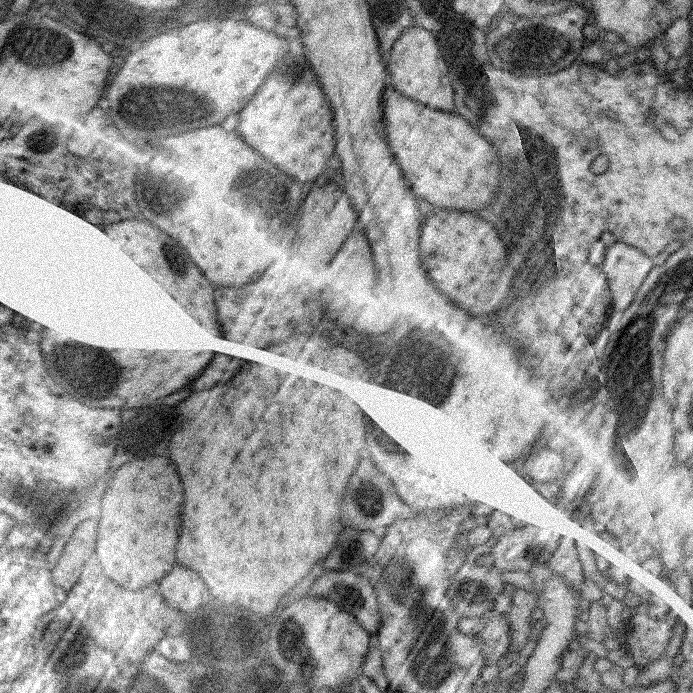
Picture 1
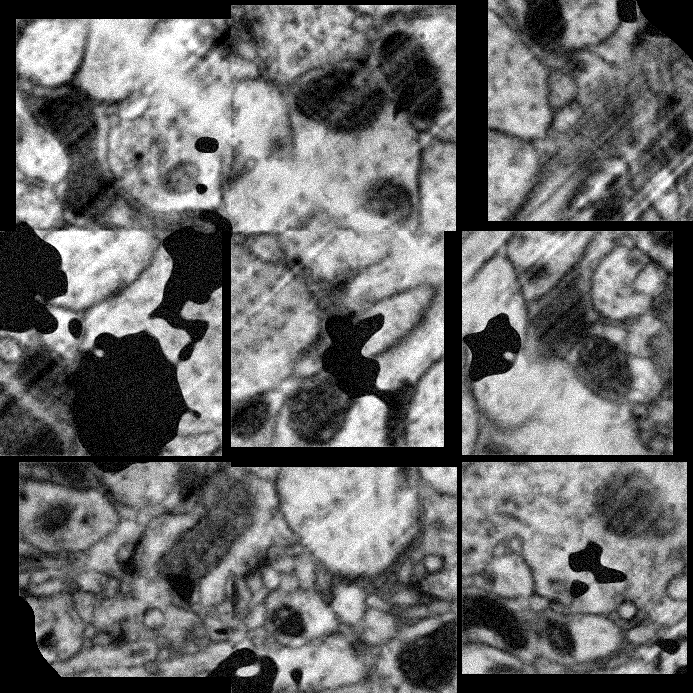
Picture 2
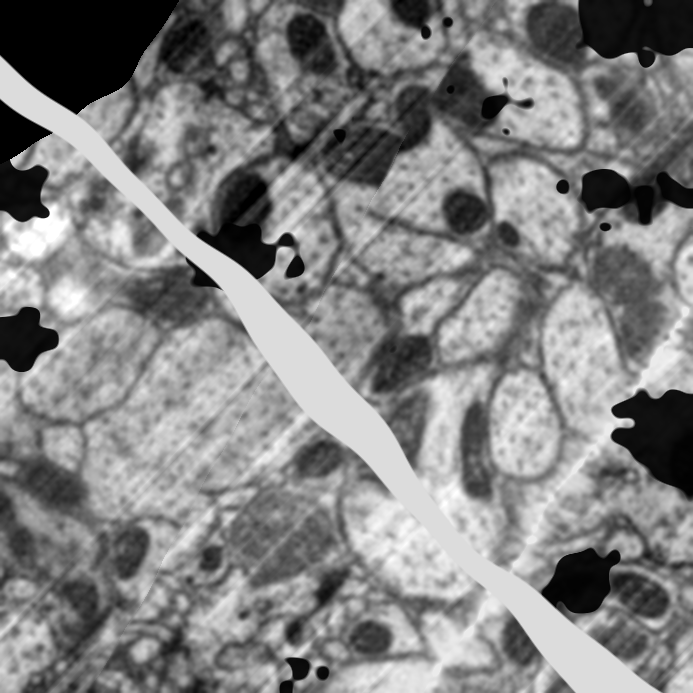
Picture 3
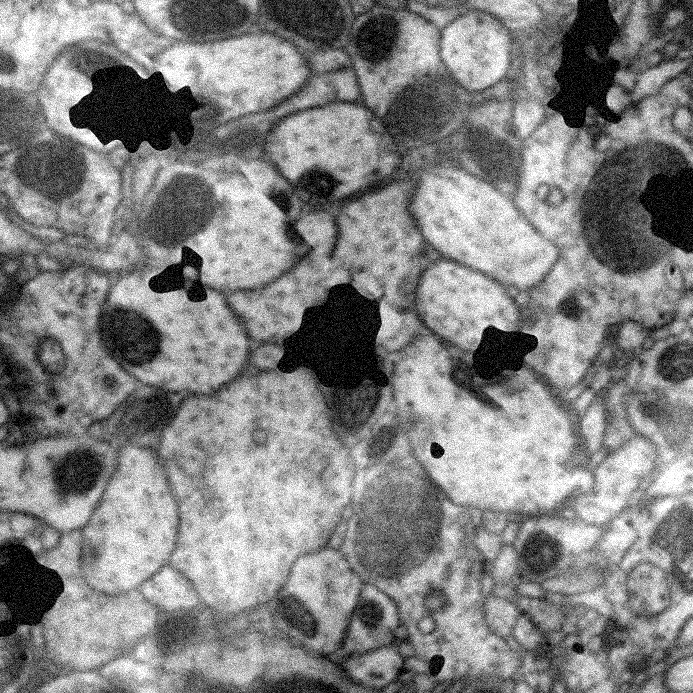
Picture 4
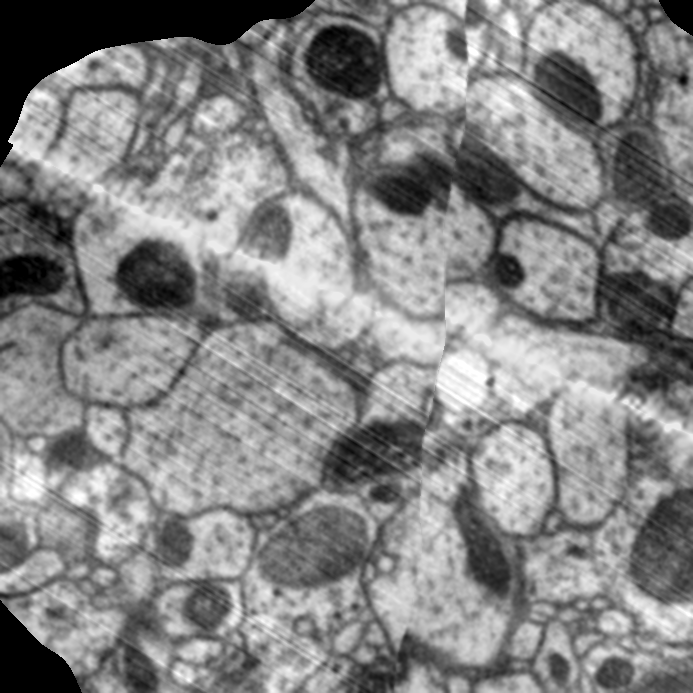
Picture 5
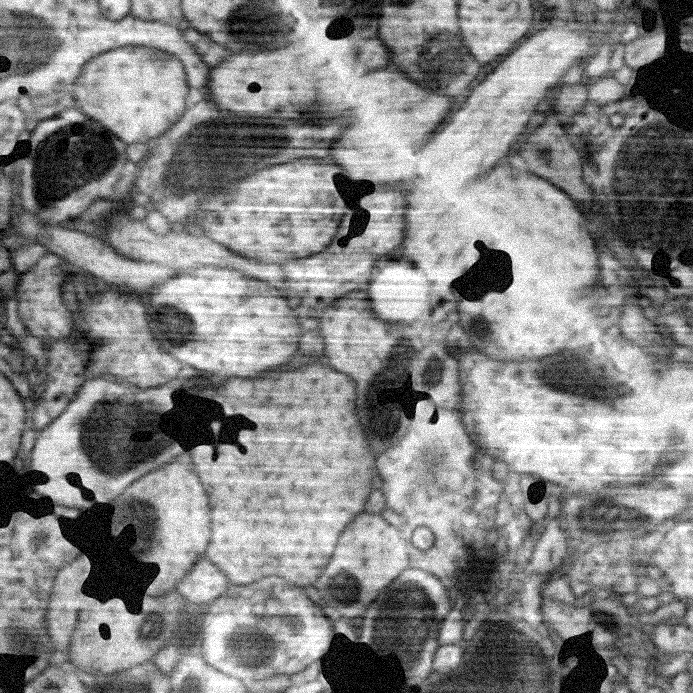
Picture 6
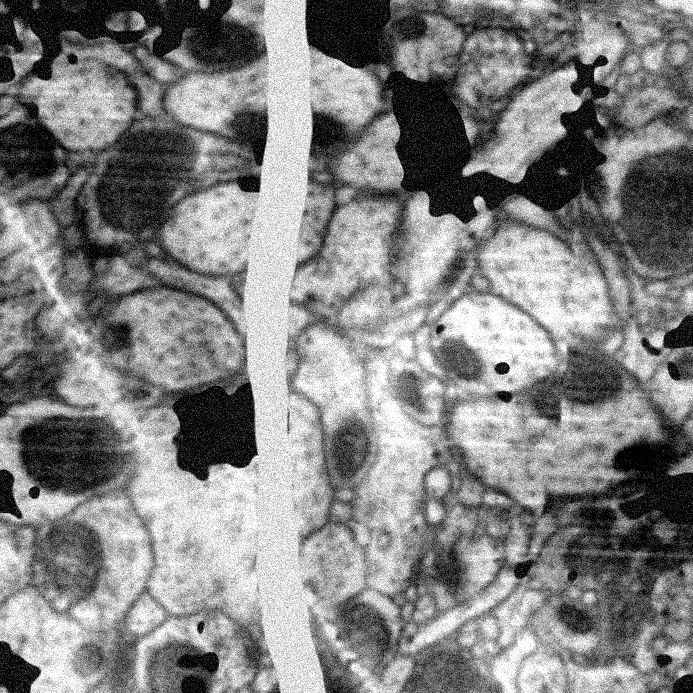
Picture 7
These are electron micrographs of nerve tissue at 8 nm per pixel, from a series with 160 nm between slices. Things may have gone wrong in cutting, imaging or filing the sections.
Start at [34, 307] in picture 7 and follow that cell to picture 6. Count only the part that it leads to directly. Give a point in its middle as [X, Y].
[39, 294]

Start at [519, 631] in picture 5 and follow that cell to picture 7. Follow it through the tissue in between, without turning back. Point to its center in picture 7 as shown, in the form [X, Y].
[641, 355]

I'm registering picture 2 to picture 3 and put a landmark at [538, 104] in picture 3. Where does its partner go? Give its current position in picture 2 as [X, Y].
[520, 96]

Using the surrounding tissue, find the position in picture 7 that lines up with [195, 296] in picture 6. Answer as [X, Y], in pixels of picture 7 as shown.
[136, 308]

